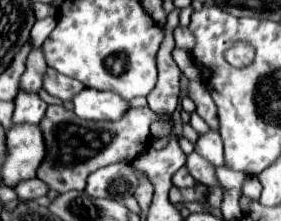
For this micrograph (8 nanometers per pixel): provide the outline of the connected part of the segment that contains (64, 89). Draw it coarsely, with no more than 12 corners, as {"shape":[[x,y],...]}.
{"shape":[[48,69],[44,89],[50,95],[72,101],[82,83]]}

